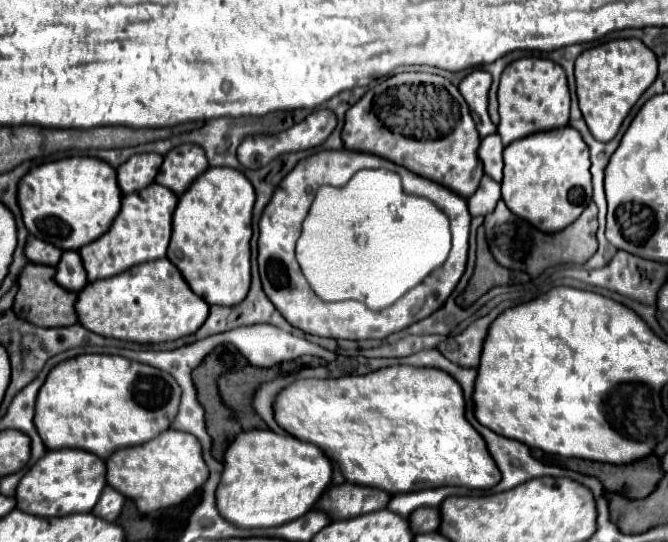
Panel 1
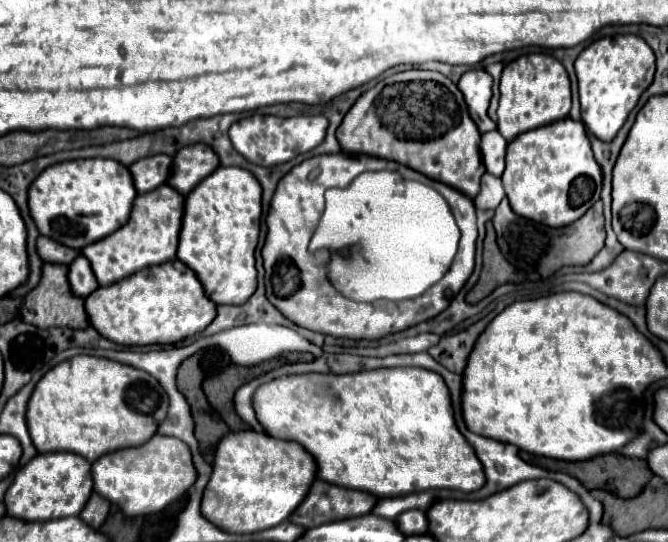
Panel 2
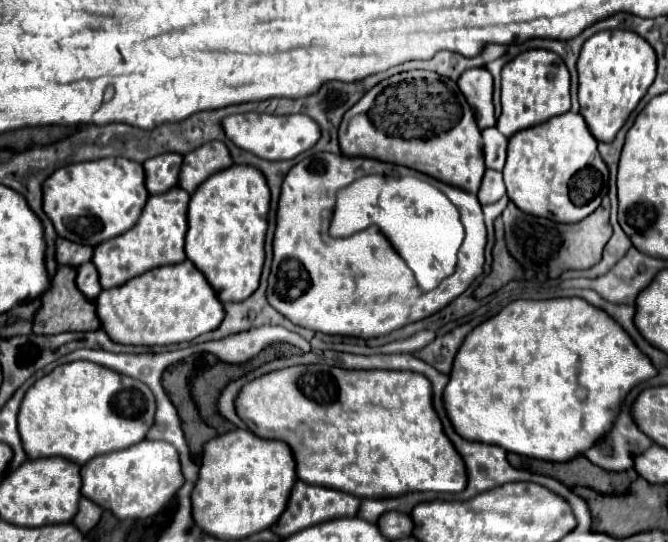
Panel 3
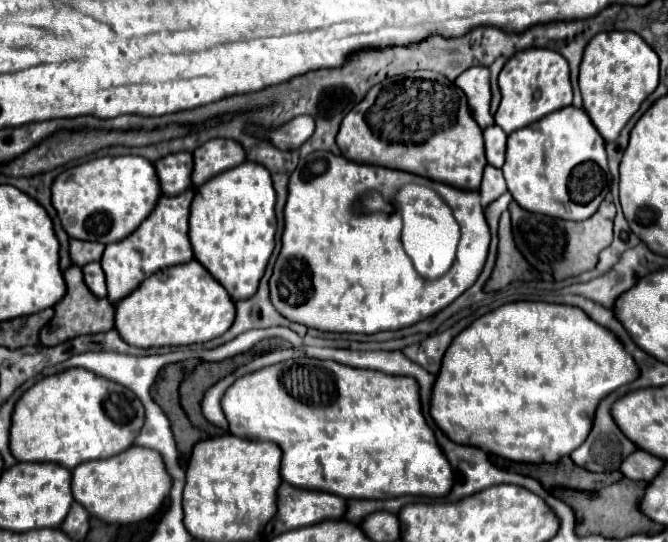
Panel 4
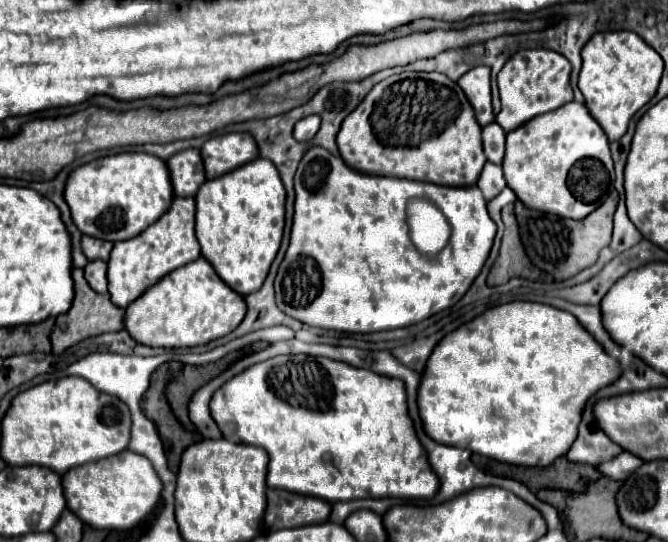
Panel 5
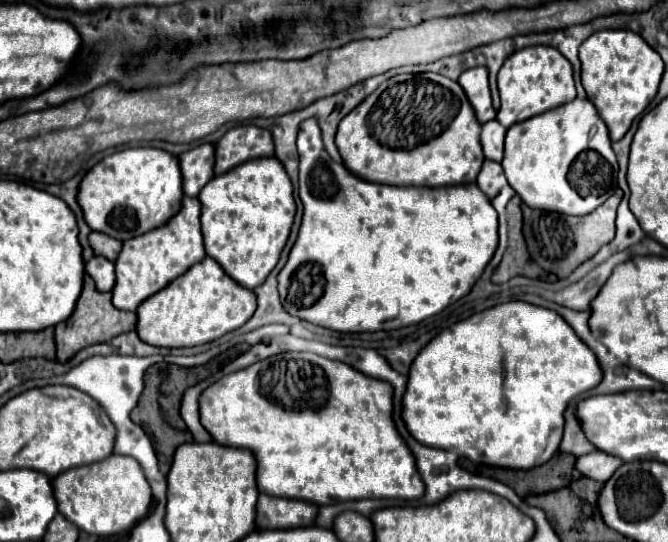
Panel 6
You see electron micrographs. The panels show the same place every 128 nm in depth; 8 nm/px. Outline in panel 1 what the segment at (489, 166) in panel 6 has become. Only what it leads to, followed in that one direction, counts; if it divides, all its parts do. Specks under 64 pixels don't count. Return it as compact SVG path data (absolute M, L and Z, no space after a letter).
M484 176L478 190L468 198L470 216L486 216L488 212L494 212L498 200L500 200L500 184L494 182L490 176Z

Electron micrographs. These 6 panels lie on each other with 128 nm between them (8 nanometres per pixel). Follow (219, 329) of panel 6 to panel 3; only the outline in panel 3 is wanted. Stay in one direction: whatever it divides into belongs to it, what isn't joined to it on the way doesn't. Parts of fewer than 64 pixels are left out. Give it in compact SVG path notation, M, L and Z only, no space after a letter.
M184 260L180 264L172 266L160 266L156 270L150 270L146 274L140 274L132 280L128 280L120 288L102 290L98 298L94 300L96 314L100 318L102 330L118 344L134 344L134 346L168 346L168 344L180 344L194 340L200 334L212 332L212 328L220 326L220 320L224 318L224 306L216 298L212 286L204 278L204 274L190 262Z

